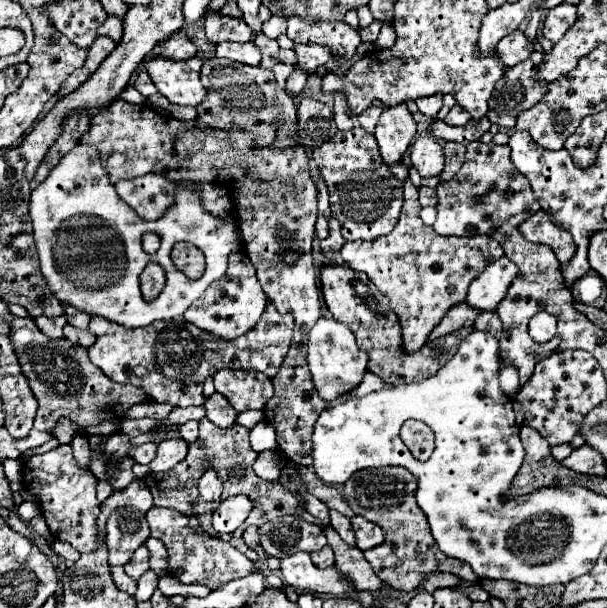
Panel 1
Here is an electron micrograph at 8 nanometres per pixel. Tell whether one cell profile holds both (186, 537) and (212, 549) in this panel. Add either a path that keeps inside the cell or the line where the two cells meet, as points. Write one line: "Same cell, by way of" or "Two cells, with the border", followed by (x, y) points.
Same cell, by way of (200, 539)

